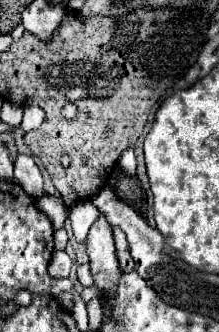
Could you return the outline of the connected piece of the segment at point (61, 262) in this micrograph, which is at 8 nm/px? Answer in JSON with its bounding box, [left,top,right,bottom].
[50,251,72,277]

